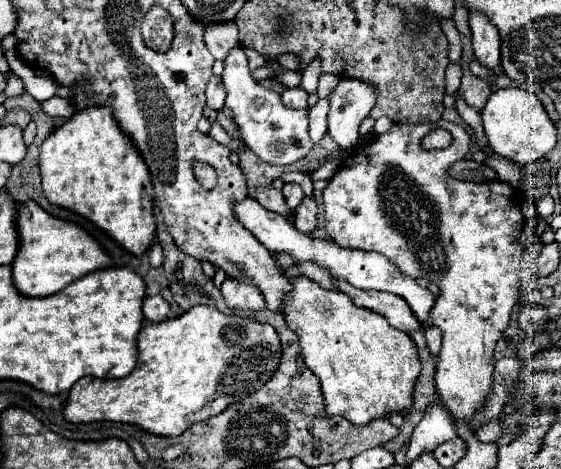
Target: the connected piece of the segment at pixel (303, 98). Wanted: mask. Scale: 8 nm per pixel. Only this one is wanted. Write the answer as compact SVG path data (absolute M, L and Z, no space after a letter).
M287 88L283 94L281 94L283 102L289 106L289 108L295 108L295 110L307 110L309 108L309 94L301 88Z

